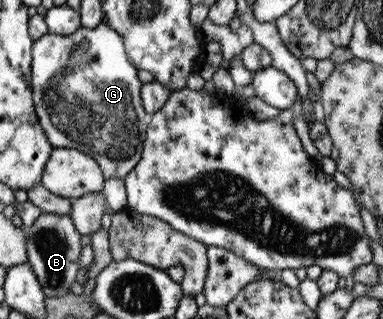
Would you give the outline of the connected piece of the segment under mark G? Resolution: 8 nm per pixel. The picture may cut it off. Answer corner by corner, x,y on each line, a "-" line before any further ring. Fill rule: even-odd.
103,22
96,25
92,29
80,27
76,29
75,33
70,35
58,35
54,33
46,33
39,37
31,45
31,59
30,59
30,79
29,86
31,89
31,100
33,101
33,108
37,117
38,124
40,125
44,135
46,135
48,143
52,148
55,147
71,147
80,150
82,153
89,155
99,165
101,174
105,179
118,178
122,179
134,164
140,159
143,136
147,129
148,123
151,119
151,114
147,114
142,107
139,91
141,83
136,76
137,68
130,64
123,46
123,39
121,35
114,32
110,27
107,27

